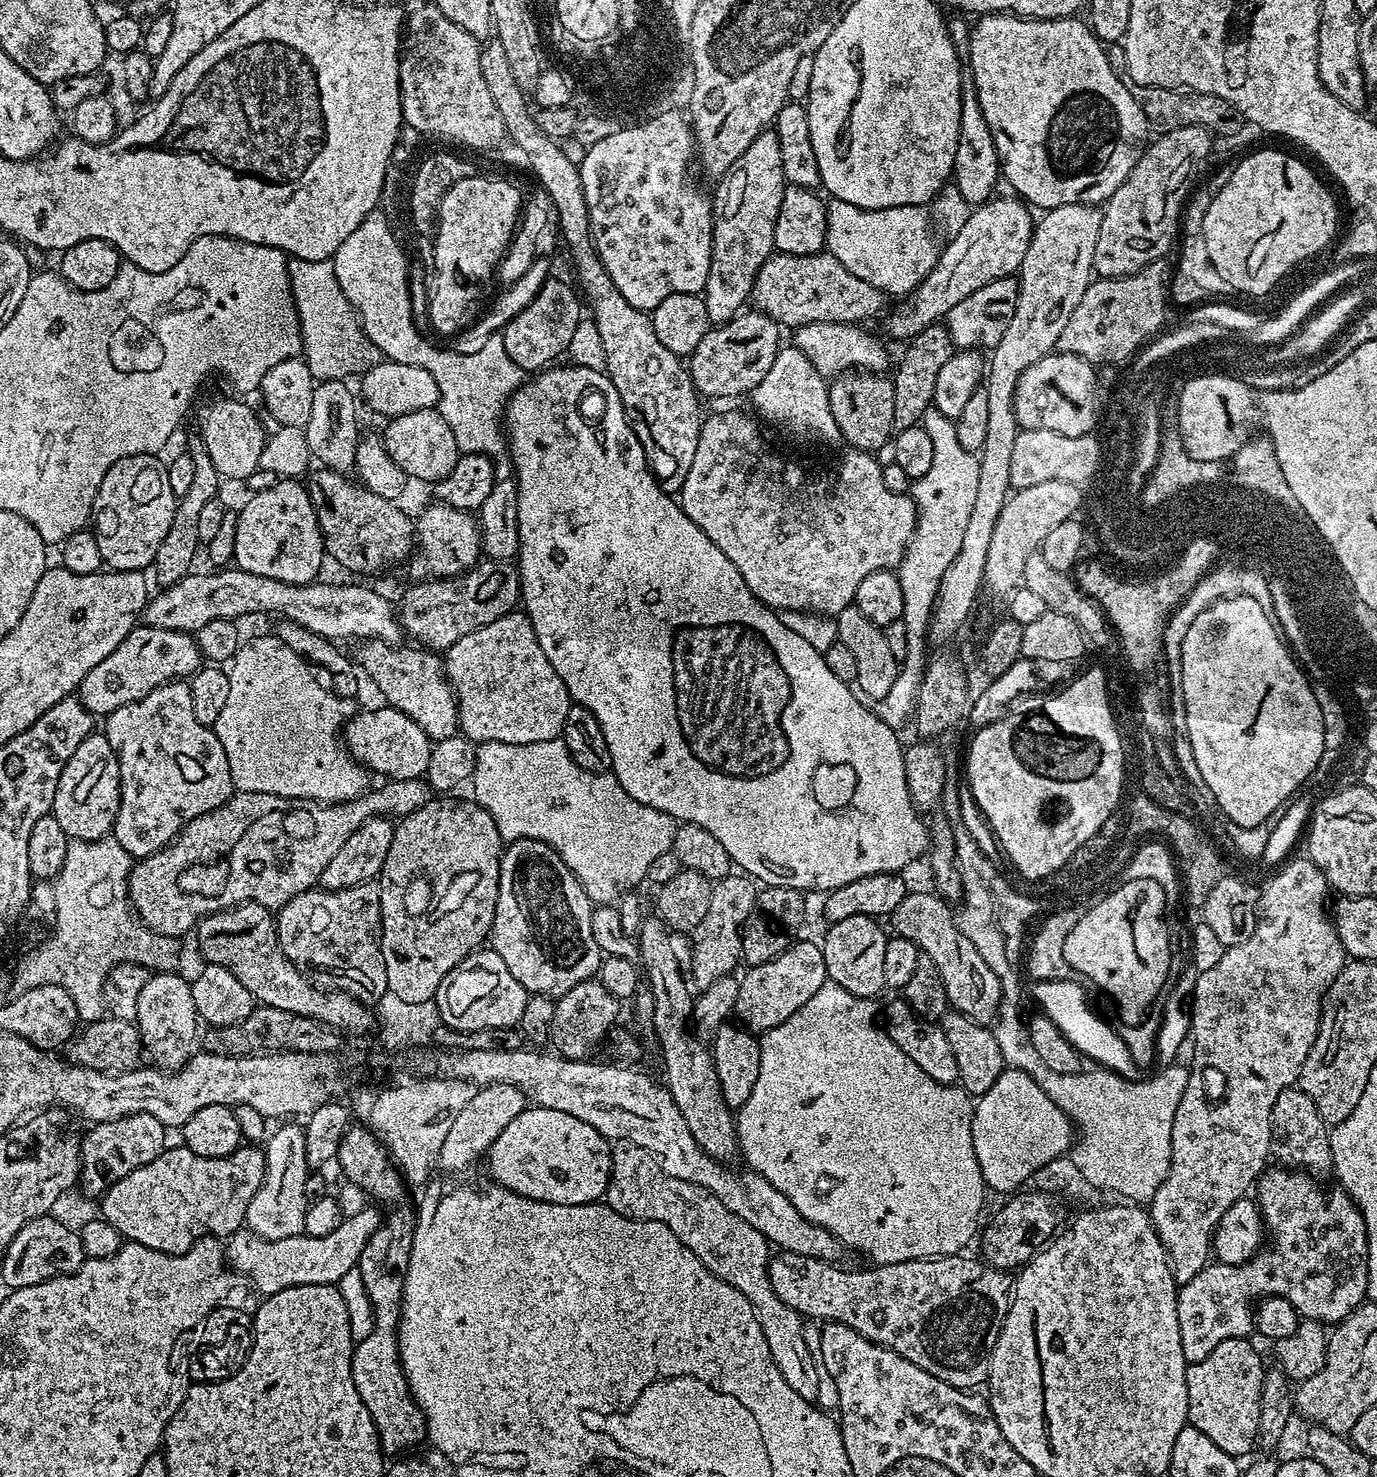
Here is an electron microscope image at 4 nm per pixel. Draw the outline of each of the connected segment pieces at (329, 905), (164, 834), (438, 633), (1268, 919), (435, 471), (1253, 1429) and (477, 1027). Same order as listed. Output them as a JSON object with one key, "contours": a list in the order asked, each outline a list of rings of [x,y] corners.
{"contours":[[[[379,883],[360,884],[336,891],[309,890],[282,905],[274,917],[278,942],[291,963],[344,972],[346,979],[356,979],[360,983],[361,993],[380,996],[388,992],[386,962],[382,958]]],[[[173,680],[158,686],[158,690],[150,690],[146,698],[111,712],[103,724],[103,735],[116,751],[120,767],[120,805],[111,835],[133,858],[143,858],[162,850],[194,818],[221,808],[234,795],[230,762],[226,762],[222,739],[209,725],[198,722],[184,680]]],[[[481,559],[475,568],[464,572],[461,576],[453,576],[446,580],[421,580],[413,583],[398,600],[398,619],[403,631],[413,636],[417,645],[429,650],[447,650],[458,642],[458,638],[466,638],[474,630],[482,626],[490,626],[498,618],[508,612],[517,611],[520,599],[520,569],[515,563],[507,560]]],[[[1289,859],[1268,885],[1263,885],[1260,916],[1256,920],[1254,934],[1250,934],[1246,942],[1226,948],[1216,970],[1199,973],[1192,988],[1190,1036],[1194,1044],[1216,1044],[1216,1038],[1220,1040],[1220,1036],[1230,1036],[1234,1038],[1234,1044],[1241,1044],[1242,1052],[1238,1056],[1242,1056],[1242,1060],[1238,1060],[1238,1064],[1248,1064],[1246,1094],[1248,1102],[1252,1100],[1252,1122],[1232,1122],[1238,1120],[1232,1116],[1222,1120],[1222,1124],[1226,1124],[1224,1130],[1202,1130],[1202,1122],[1186,1122],[1186,1108],[1178,1108],[1174,1114],[1170,1170],[1150,1201],[1150,1215],[1154,1230],[1168,1251],[1168,1261],[1177,1285],[1190,1282],[1194,1274],[1208,1265],[1212,1235],[1222,1214],[1226,1214],[1234,1202],[1245,1199],[1260,1179],[1260,1173],[1269,1167],[1274,1102],[1278,1102],[1278,1094],[1282,1094],[1282,1090],[1293,1087],[1299,1081],[1302,1066],[1320,1029],[1324,995],[1346,963],[1344,947],[1330,919],[1330,885],[1326,874],[1318,870],[1313,860],[1294,859]]],[[[436,408],[393,416],[385,424],[388,425],[382,429],[384,448],[389,452],[389,458],[413,481],[435,482],[446,478],[461,458],[460,447],[454,440],[454,430],[450,430],[446,418],[442,418]]],[[[1230,1338],[1226,1342],[1218,1342],[1202,1362],[1188,1365],[1186,1370],[1186,1390],[1188,1391],[1188,1424],[1202,1430],[1214,1446],[1226,1450],[1226,1454],[1243,1458],[1248,1451],[1258,1444],[1258,1420],[1260,1418],[1260,1403],[1262,1402],[1262,1386],[1266,1364],[1260,1361],[1256,1348],[1248,1338]]],[[[481,946],[448,972],[448,977],[434,993],[434,1004],[436,1000],[436,1008],[440,1011],[439,1023],[459,1032],[512,1030],[520,1023],[529,995],[518,978],[506,970],[506,962],[502,962],[491,947]]]]}

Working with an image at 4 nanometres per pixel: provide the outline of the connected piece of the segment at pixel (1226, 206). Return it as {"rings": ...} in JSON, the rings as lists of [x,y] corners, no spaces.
{"rings":[[[1268,148],[1237,163],[1226,186],[1217,190],[1206,213],[1204,240],[1209,260],[1223,283],[1236,292],[1264,296],[1295,264],[1311,258],[1332,240],[1336,232],[1336,200],[1328,188],[1296,156]]]}

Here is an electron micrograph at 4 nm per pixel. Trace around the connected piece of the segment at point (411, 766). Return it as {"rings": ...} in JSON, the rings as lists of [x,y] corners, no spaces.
{"rings":[[[379,706],[373,712],[357,711],[343,725],[342,740],[356,761],[365,768],[376,772],[380,778],[388,780],[418,780],[427,773],[430,766],[433,741],[428,735],[402,710]]]}

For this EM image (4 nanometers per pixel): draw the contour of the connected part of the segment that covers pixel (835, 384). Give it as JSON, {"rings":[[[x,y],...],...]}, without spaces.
{"rings":[[[852,370],[837,375],[828,385],[830,408],[838,422],[841,435],[853,448],[861,452],[879,453],[879,448],[889,447],[897,431],[894,422],[894,386],[887,375],[875,371]]]}

